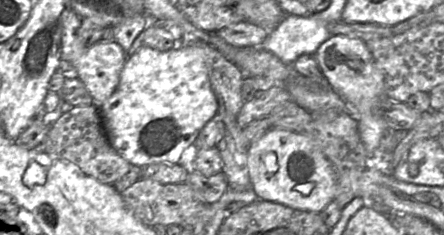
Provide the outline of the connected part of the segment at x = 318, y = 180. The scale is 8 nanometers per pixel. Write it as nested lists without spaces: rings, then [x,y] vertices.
[[[270,128],[248,149],[251,187],[258,199],[293,209],[321,212],[336,196],[336,173],[316,142],[303,134]]]

